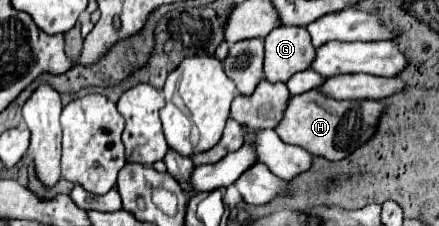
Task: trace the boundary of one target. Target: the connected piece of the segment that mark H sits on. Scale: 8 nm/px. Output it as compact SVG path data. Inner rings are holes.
M307 91L293 95L283 111L283 119L277 123L277 135L291 145L299 145L313 155L339 161L363 145L375 131L377 119L385 105L375 99L357 99L357 101L335 101L319 91Z

